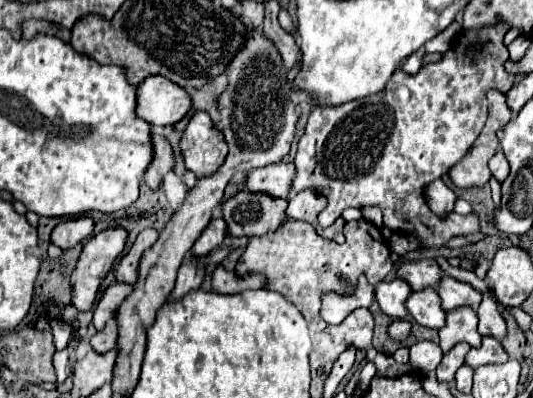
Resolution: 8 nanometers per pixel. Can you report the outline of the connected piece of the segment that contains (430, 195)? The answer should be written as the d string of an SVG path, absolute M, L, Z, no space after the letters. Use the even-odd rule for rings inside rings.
M433 181L427 189L425 189L425 199L429 203L429 207L433 209L433 213L441 213L441 215L447 215L453 211L453 203L455 203L455 193L441 181Z

